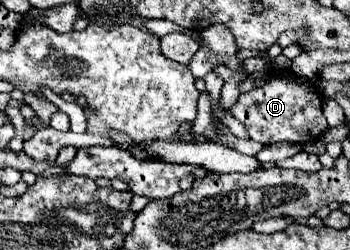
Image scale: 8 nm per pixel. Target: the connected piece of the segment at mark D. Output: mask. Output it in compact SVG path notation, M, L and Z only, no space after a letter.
M289 73L287 77L273 75L263 87L241 93L235 105L231 107L231 115L237 117L241 123L245 123L251 139L263 145L273 145L277 141L305 145L309 141L319 139L329 127L321 103L323 95L301 81L297 83L297 77L293 73Z

